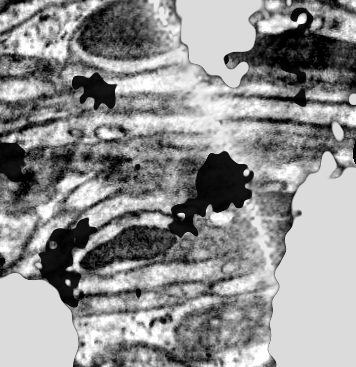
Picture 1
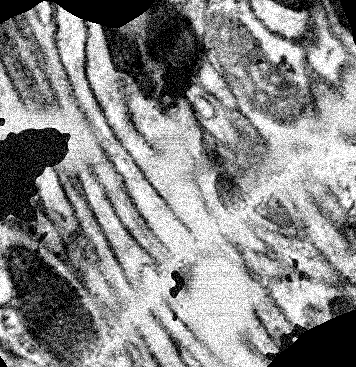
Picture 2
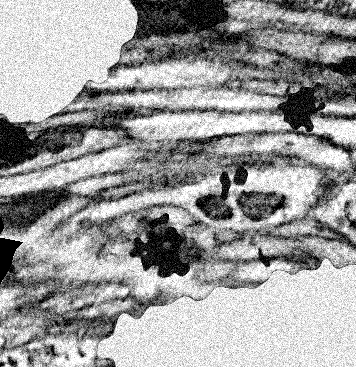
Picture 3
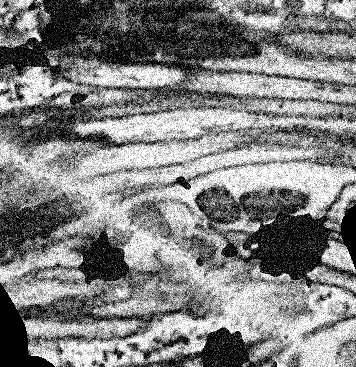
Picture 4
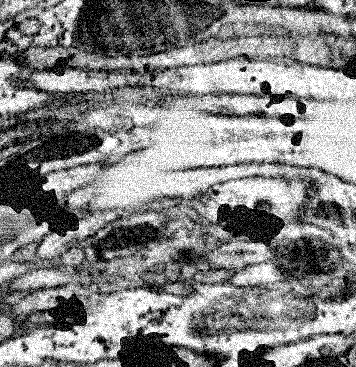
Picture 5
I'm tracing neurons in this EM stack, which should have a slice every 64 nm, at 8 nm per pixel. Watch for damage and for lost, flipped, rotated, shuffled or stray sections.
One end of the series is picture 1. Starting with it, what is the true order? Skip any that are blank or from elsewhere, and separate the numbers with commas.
1, 2, 5, 3, 4

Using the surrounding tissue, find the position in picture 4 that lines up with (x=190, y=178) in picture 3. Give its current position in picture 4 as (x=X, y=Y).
(x=191, y=177)

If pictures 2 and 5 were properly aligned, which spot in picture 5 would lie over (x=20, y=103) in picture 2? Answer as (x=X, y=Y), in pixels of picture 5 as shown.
(x=328, y=96)

